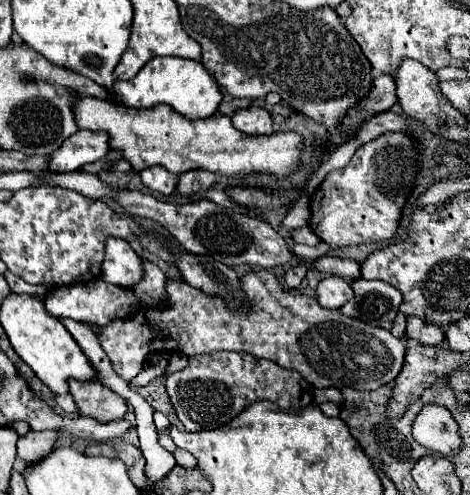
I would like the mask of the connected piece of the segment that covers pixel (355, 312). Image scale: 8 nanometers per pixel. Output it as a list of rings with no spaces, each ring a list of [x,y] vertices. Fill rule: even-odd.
[[[352,281],[354,299],[340,307],[344,315],[356,317],[364,323],[392,329],[394,317],[402,303],[402,293],[384,281]]]

